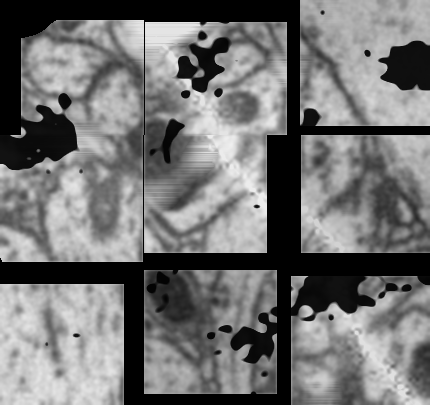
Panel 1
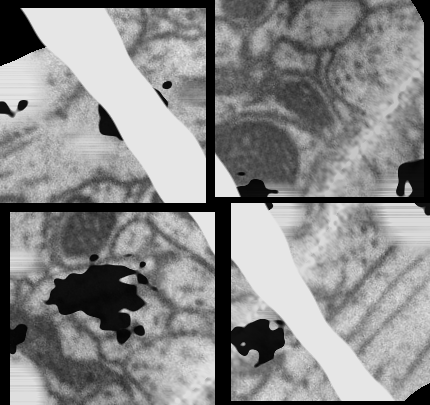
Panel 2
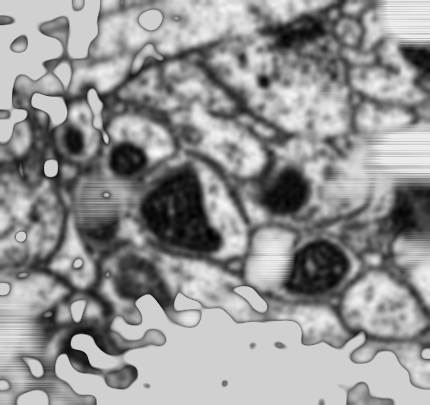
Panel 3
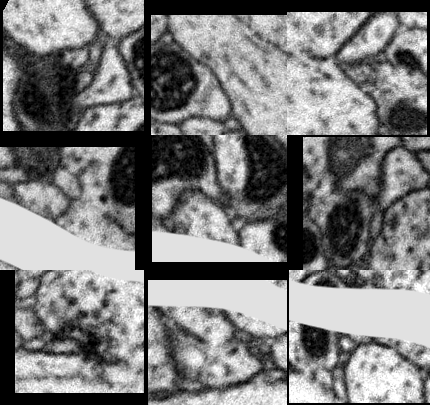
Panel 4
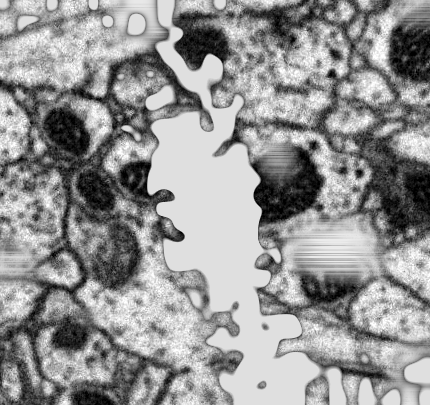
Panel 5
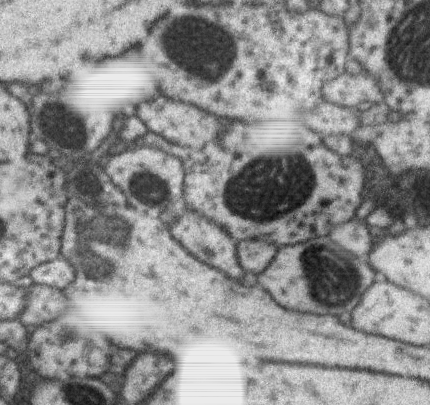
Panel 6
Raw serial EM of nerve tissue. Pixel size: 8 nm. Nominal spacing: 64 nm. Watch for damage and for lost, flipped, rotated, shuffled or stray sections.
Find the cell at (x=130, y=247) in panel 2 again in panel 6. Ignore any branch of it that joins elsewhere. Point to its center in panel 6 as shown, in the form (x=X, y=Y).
(x=254, y=256)

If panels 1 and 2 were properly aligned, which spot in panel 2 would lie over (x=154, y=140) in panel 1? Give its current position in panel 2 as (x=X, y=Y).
(x=268, y=127)

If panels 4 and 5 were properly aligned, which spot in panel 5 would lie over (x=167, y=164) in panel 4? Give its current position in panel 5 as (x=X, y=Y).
(x=275, y=178)

